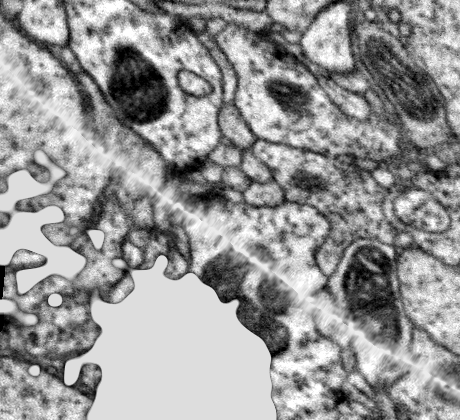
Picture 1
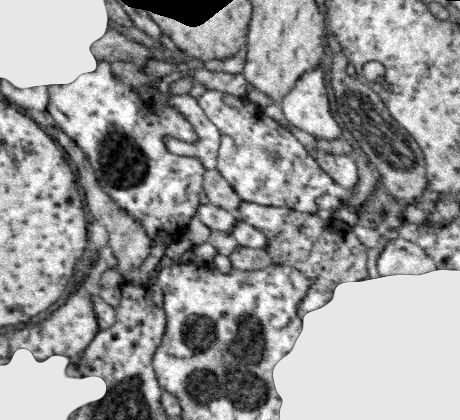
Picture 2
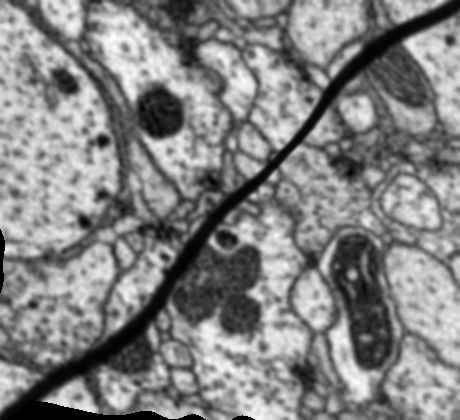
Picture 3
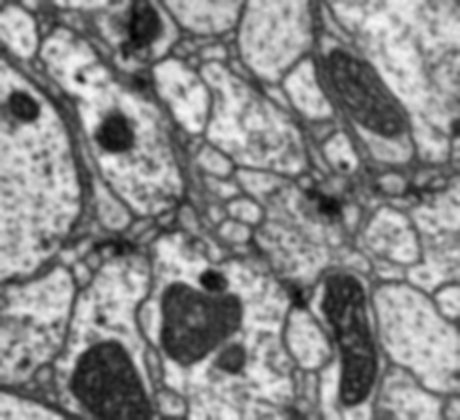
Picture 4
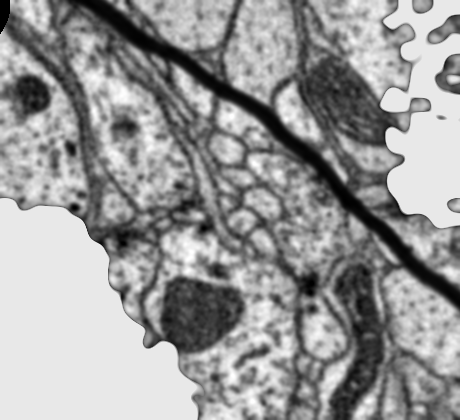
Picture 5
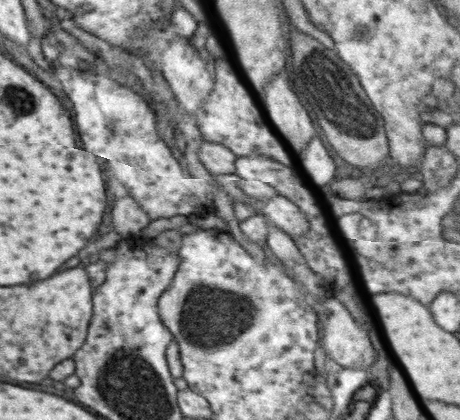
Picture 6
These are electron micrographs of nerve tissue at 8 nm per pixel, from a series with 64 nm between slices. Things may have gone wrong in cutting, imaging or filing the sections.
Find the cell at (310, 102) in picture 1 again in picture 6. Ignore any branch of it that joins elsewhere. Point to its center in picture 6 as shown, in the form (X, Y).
(232, 112)

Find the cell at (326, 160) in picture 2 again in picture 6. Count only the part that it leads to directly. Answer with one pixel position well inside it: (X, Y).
(315, 163)

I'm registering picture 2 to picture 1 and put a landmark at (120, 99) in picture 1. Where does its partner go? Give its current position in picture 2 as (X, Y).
(103, 165)

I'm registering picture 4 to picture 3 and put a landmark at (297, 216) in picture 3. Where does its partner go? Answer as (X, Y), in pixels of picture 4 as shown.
(281, 253)

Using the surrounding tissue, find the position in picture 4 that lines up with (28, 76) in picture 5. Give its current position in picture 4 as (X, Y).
(17, 90)

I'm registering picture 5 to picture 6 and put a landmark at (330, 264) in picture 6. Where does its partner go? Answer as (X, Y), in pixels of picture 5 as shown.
(311, 259)

